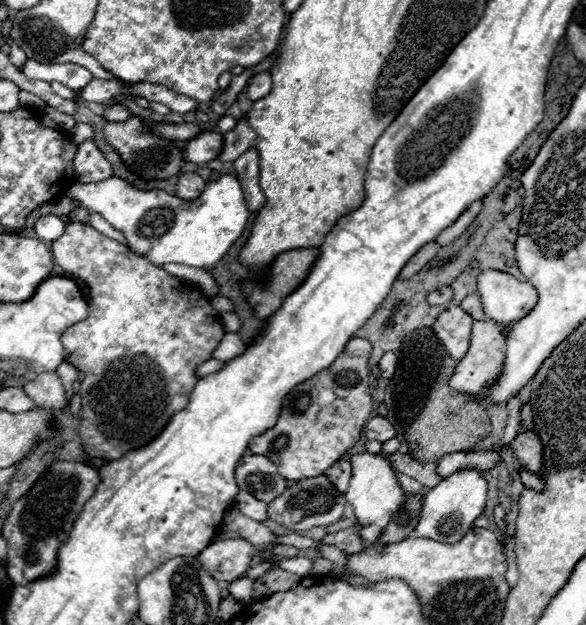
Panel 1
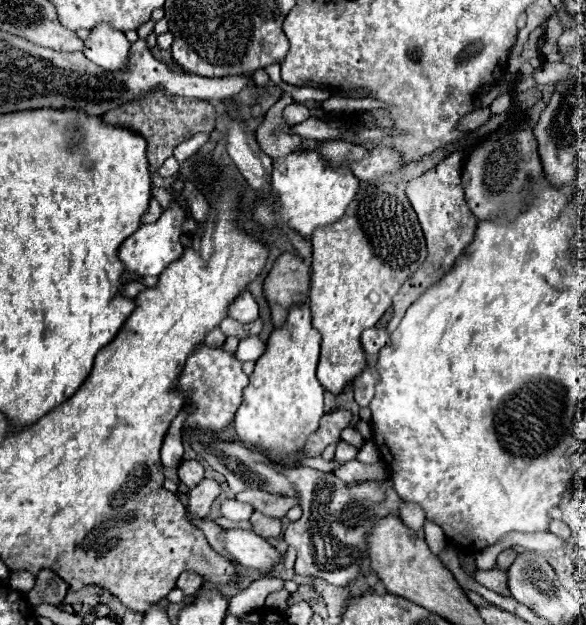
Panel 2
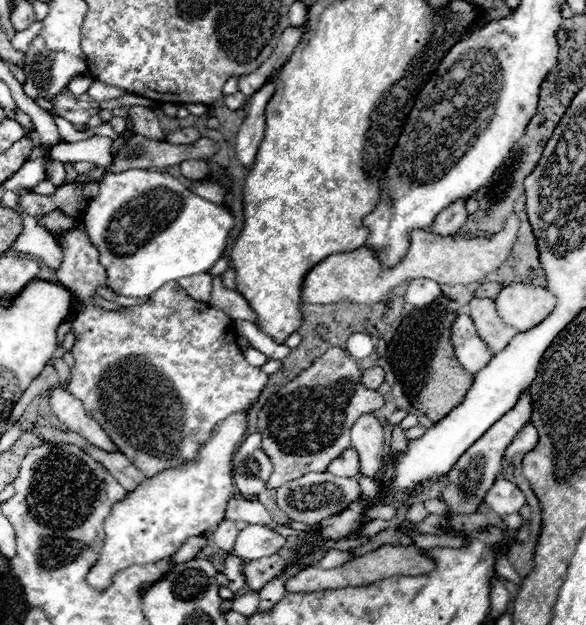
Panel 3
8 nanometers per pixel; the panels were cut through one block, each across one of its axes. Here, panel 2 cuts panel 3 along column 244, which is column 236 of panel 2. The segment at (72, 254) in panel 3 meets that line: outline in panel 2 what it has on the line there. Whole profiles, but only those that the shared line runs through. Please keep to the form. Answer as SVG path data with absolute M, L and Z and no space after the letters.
M200 346L186 362L180 378L178 388L182 392L188 392L186 404L196 404L196 410L186 418L188 426L220 432L230 424L234 418L240 402L242 402L242 390L248 386L248 376L242 372L242 364L232 356L226 354L220 348L208 348Z

